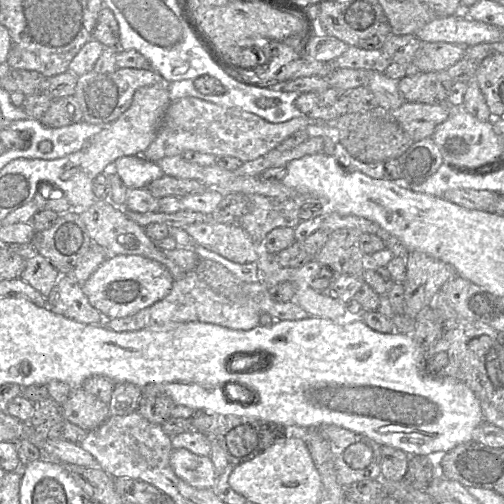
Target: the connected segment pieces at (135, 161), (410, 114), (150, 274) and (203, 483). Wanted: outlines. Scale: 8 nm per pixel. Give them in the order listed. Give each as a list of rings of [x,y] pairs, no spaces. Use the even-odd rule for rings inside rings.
[[[124,156],[113,163],[115,171],[128,189],[146,188],[149,183],[163,177],[162,169],[152,161],[137,156]]]
[[[404,102],[389,112],[390,116],[411,137],[413,142],[431,137],[435,128],[450,114],[451,106]]]
[[[115,255],[105,260],[81,288],[90,304],[102,314],[104,320],[109,320],[133,315],[153,305],[171,291],[173,282],[170,271],[155,260],[139,255]]]
[[[173,448],[170,464],[175,474],[190,486],[197,489],[214,489],[217,476],[209,456],[199,456],[184,448]]]

